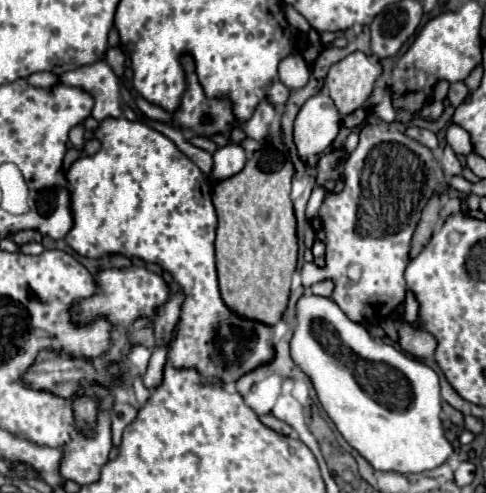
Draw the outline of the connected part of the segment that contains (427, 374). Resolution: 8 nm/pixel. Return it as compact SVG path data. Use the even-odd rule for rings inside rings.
M316 294L300 296L296 302L296 328L290 340L290 354L294 364L312 380L322 408L336 424L344 440L356 448L376 470L412 474L432 470L448 462L454 450L444 436L440 420L442 398L438 374L424 362L402 354L394 346L374 340L368 330L352 322L334 300Z

